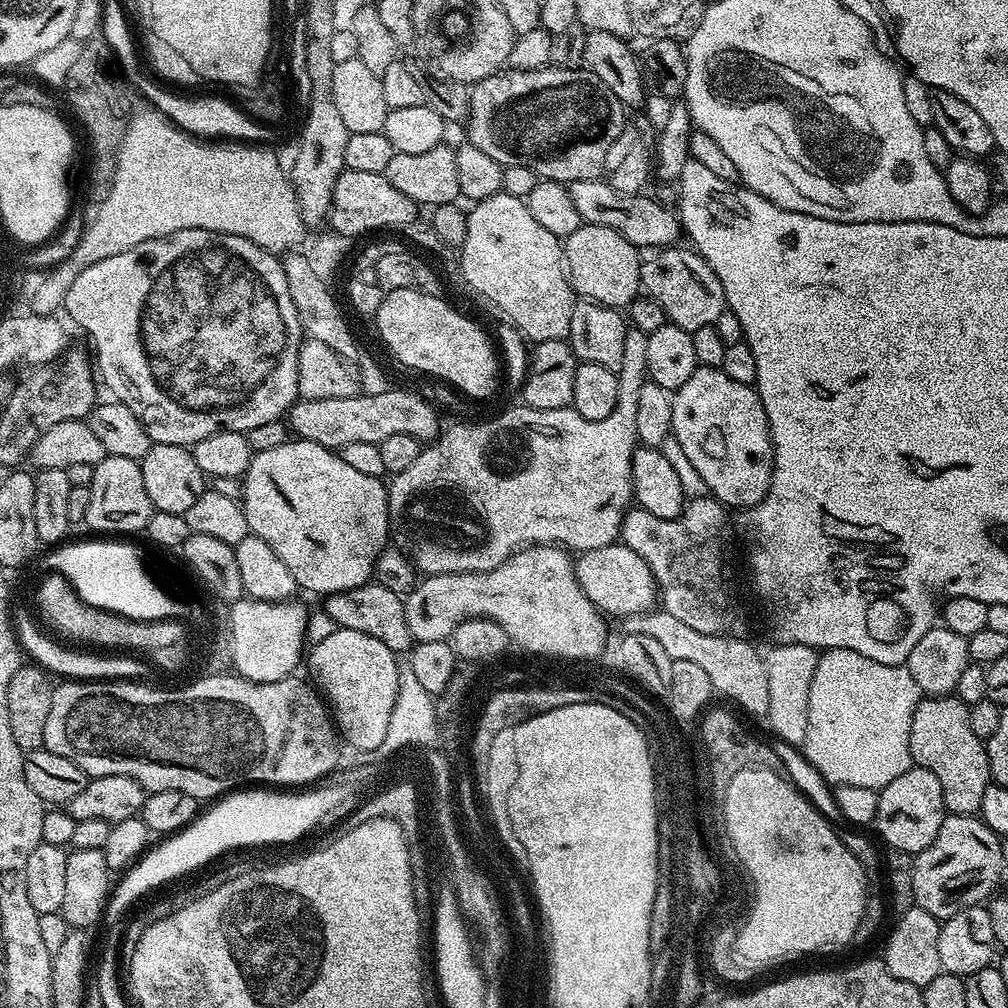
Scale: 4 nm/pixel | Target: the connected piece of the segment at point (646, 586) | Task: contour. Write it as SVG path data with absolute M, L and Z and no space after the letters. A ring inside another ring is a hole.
M622 542L581 551L575 557L574 567L586 598L590 598L590 602L594 602L594 606L609 617L637 616L639 612L649 611L657 603L658 589L650 566L646 566L643 558Z

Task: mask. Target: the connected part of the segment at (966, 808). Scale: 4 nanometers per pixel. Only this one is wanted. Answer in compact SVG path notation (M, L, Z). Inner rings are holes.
M955 695L929 696L916 705L910 722L910 754L915 767L930 770L942 786L945 813L954 816L976 816L982 806L982 794L992 780L985 741L970 730L969 705Z

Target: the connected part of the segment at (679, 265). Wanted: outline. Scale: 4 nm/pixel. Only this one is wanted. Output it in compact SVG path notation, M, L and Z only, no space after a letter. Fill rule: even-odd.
M665 246L643 261L640 265L640 287L667 314L671 323L682 326L682 330L693 332L702 326L713 326L718 314L726 311L722 282L718 282L718 274L710 270L710 266L699 252L691 247Z

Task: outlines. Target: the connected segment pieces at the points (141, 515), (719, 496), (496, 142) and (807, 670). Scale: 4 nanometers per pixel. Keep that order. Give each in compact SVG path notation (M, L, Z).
M105 455L94 466L94 478L88 485L90 504L83 523L96 532L140 532L148 526L154 511L150 494L146 494L146 482L142 482L142 470L137 461L121 456Z
M697 366L694 374L682 382L672 398L671 435L682 446L686 458L690 458L694 470L702 474L709 493L729 509L753 508L766 498L772 481L772 435L768 432L768 419L760 396L751 384L734 382L721 368Z
M549 66L538 70L508 68L507 70L498 71L492 76L477 80L475 84L471 85L470 115L466 121L466 127L468 127L466 140L467 143L478 146L478 150L482 150L482 154L490 154L490 158L494 158L494 162L502 165L509 164L510 166L533 168L539 179L557 180L559 184L567 186L579 180L595 180L604 172L606 150L610 150L610 142L614 142L614 138L618 138L618 134L622 134L622 130L626 127L624 115L626 115L624 103L593 72L589 72L583 67L561 68L559 66Z
M777 643L777 648L763 653L766 686L770 688L770 706L766 723L788 744L803 745L808 729L808 699L810 682L814 678L817 649L801 644Z

